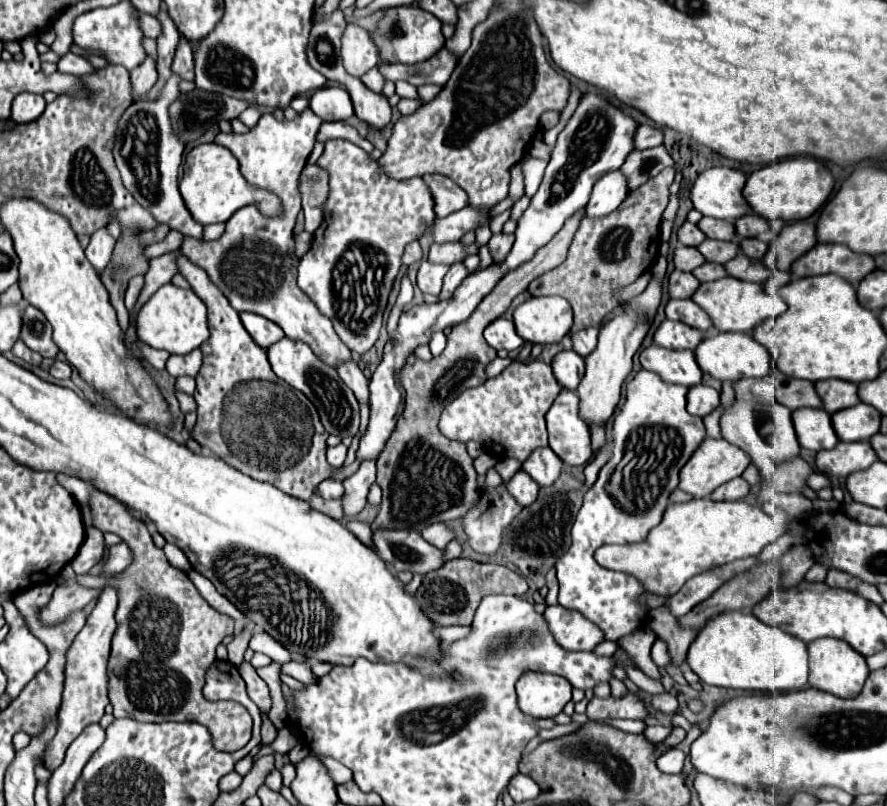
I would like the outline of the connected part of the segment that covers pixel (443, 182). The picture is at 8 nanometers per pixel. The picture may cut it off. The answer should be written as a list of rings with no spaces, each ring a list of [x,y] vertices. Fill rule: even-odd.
[[[425,174],[423,180],[433,194],[437,218],[453,214],[467,204],[465,190],[461,190],[451,178],[445,178],[441,174]]]

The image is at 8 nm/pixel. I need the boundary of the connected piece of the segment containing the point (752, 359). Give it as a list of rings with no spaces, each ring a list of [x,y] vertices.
[[[715,332],[713,336],[703,338],[695,350],[695,360],[703,372],[711,374],[717,380],[761,378],[769,374],[772,361],[769,350],[745,332]]]

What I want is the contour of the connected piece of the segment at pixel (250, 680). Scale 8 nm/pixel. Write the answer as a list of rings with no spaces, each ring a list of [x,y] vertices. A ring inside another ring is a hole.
[[[243,662],[243,664],[239,666],[239,674],[241,674],[241,678],[243,678],[245,684],[247,684],[247,694],[249,694],[249,698],[259,706],[259,710],[261,710],[263,714],[269,714],[269,710],[271,710],[271,696],[269,696],[267,684],[259,678],[259,674],[255,672],[255,668],[253,668],[249,662]]]

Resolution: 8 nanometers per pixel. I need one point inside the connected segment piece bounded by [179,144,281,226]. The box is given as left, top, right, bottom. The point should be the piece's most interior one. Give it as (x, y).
(213, 188)

